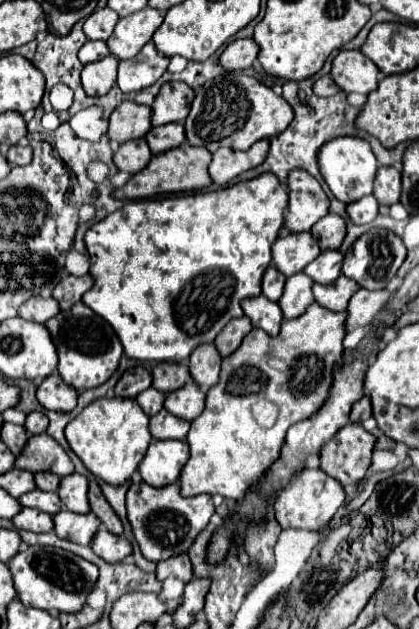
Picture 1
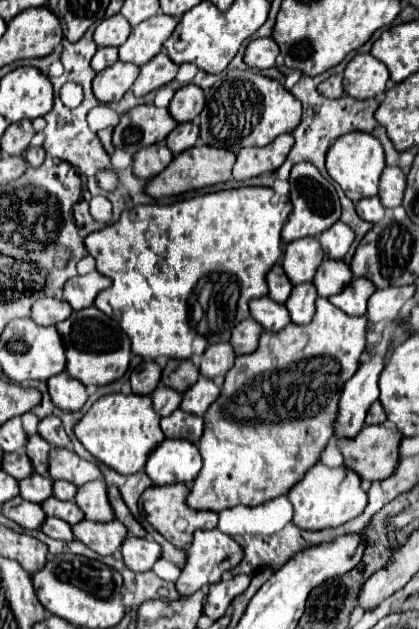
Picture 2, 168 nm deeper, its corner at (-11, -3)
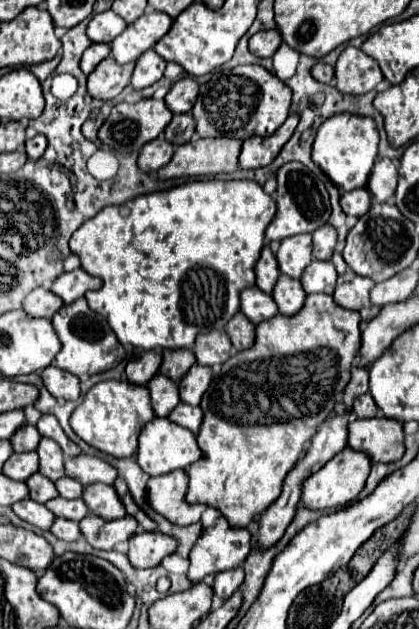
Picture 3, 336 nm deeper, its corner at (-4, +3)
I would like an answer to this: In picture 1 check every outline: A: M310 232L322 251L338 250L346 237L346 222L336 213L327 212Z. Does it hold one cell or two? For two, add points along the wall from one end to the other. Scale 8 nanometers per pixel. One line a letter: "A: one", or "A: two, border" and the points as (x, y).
A: one

